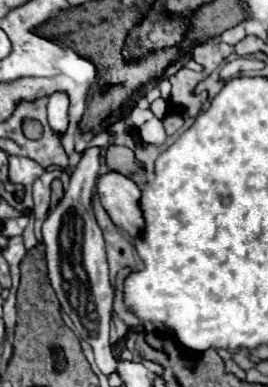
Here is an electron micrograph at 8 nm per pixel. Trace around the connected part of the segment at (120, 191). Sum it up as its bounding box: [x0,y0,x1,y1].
[97,171,143,237]

